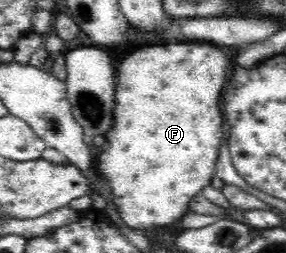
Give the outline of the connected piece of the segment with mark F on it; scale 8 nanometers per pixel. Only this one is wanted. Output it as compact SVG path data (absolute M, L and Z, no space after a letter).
M169 41L168 43L151 43L149 46L141 47L129 53L121 65L116 65L116 91L115 100L116 105L113 107L113 119L115 119L115 127L111 129L111 133L107 135L107 141L111 145L111 149L107 149L105 153L101 151L97 157L95 157L95 165L97 165L97 171L101 175L101 179L111 187L113 191L113 201L115 205L119 207L119 213L123 217L123 221L127 223L127 226L139 227L139 230L149 229L149 227L165 227L165 225L171 225L172 223L179 223L179 219L187 213L189 209L189 203L193 197L187 197L187 195L195 195L197 191L201 191L203 187L209 187L211 185L211 177L213 173L216 173L215 161L217 161L217 153L219 153L219 147L221 147L221 141L223 141L223 121L224 113L222 109L222 98L224 95L223 83L227 81L227 71L229 71L230 59L227 59L225 55L225 49L222 47L211 45L207 42L188 41L178 42Z

